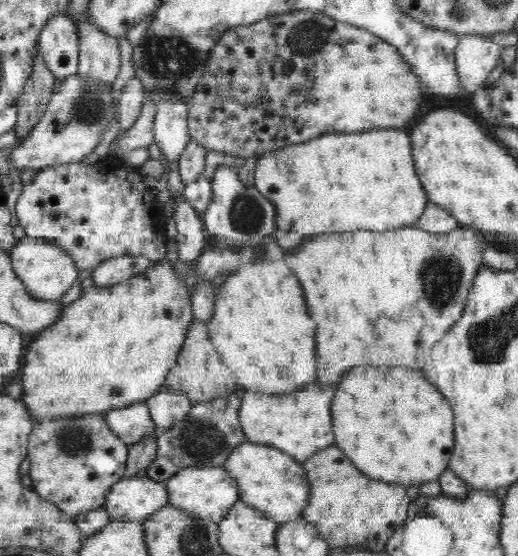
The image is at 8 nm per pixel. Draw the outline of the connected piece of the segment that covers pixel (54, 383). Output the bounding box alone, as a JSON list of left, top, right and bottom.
[19,260,195,424]

